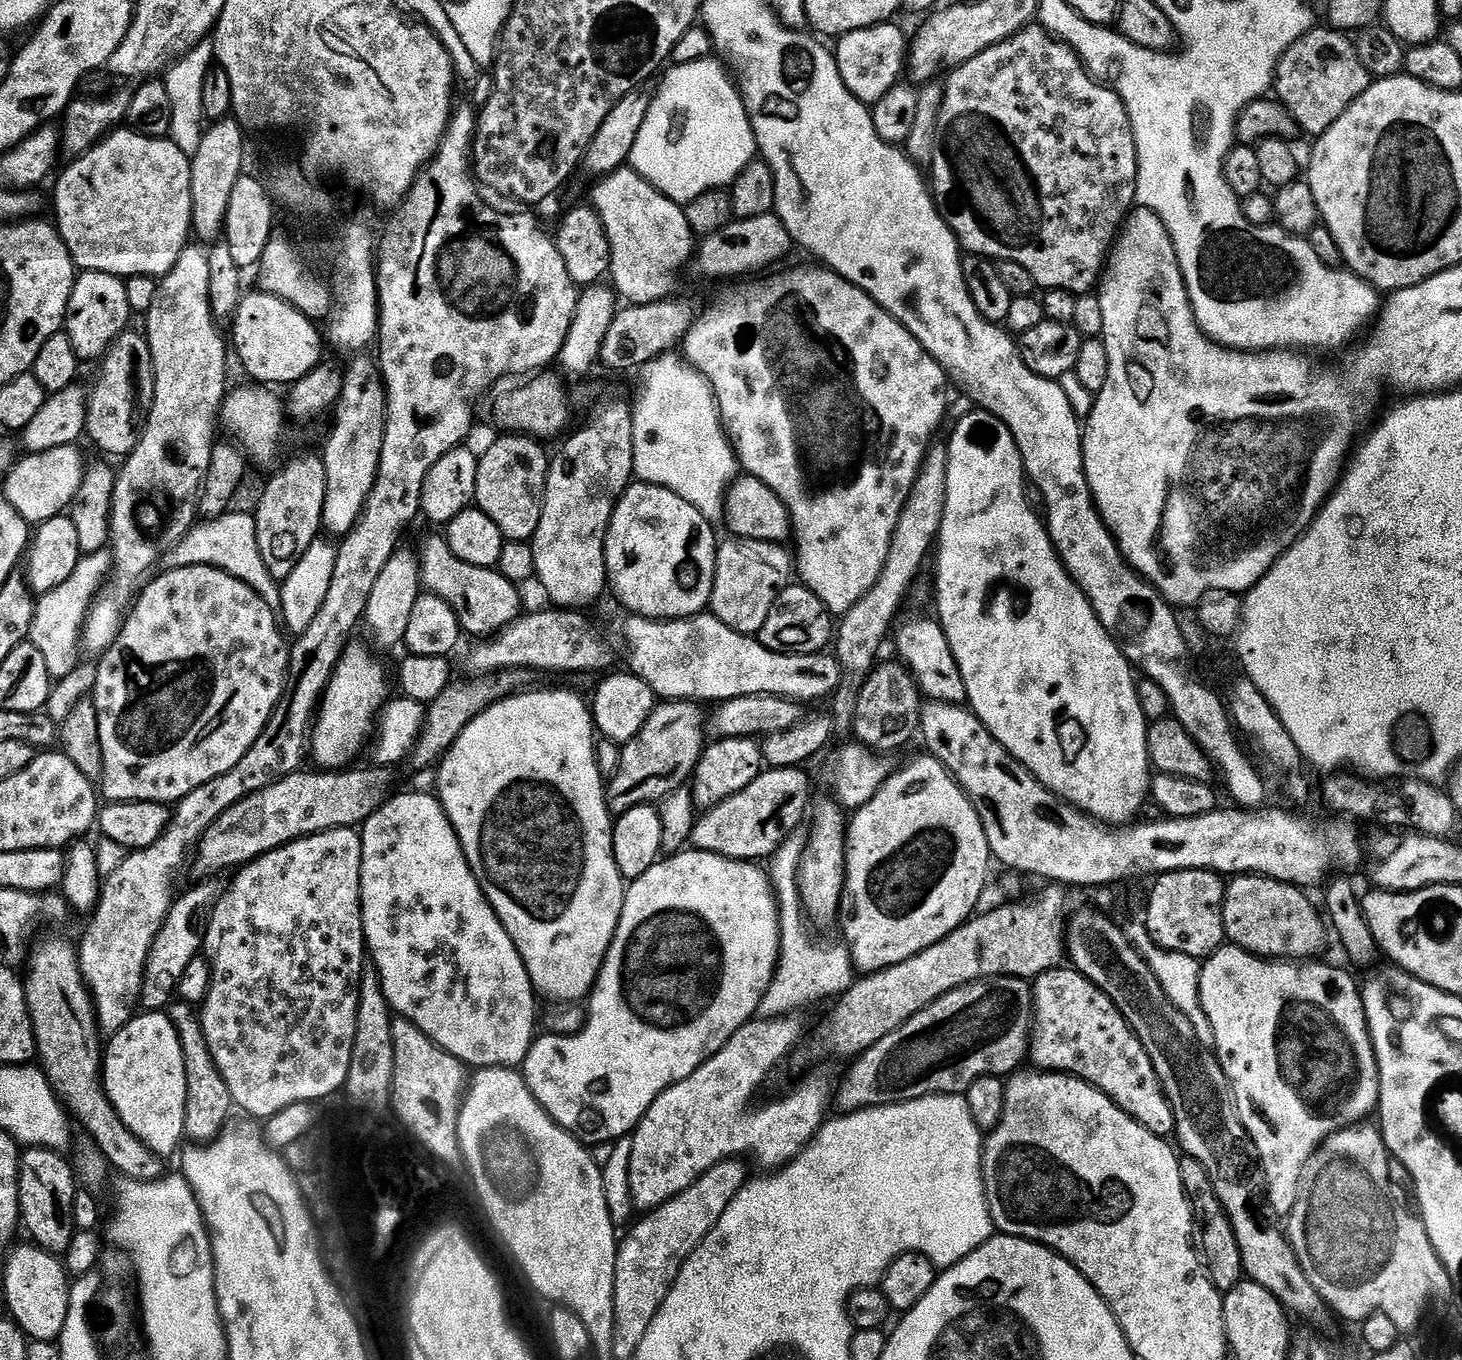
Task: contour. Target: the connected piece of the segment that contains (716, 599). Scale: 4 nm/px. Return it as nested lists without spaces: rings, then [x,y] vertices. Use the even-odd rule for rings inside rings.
[[[728,538],[725,544],[723,541],[716,550],[716,569],[714,570],[714,586],[710,601],[711,615],[717,616],[722,622],[726,622],[726,626],[730,626],[744,636],[759,634],[767,616],[770,615],[770,610],[774,606],[778,594],[783,588],[787,588],[793,579],[794,560],[790,552],[787,552],[788,550],[787,547],[778,544],[758,542],[757,540]]]

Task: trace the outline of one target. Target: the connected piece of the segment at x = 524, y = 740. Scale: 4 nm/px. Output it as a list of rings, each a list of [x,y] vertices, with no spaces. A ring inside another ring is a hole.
[[[540,688],[537,692],[533,690],[521,690],[515,696],[508,696],[505,700],[499,700],[497,704],[491,704],[482,714],[478,714],[478,718],[474,718],[462,730],[462,734],[453,742],[452,749],[445,752],[439,761],[440,768],[440,792],[438,791],[438,799],[440,805],[444,807],[444,813],[450,818],[450,822],[454,826],[454,830],[460,839],[462,850],[468,859],[468,865],[472,868],[472,872],[476,876],[476,881],[480,884],[480,889],[484,891],[484,897],[490,902],[490,906],[498,914],[498,918],[502,922],[502,926],[510,934],[510,938],[514,942],[514,946],[518,950],[518,954],[524,960],[526,970],[532,979],[532,986],[536,989],[541,997],[544,996],[548,1002],[580,1002],[591,993],[596,986],[596,979],[600,977],[600,968],[604,964],[604,960],[608,957],[608,951],[612,945],[614,934],[618,930],[618,922],[622,918],[622,910],[624,909],[624,893],[626,891],[626,881],[618,868],[618,862],[615,858],[615,844],[612,831],[614,829],[614,816],[608,810],[608,797],[606,795],[606,777],[600,772],[597,764],[597,745],[598,745],[598,729],[595,720],[592,719],[592,710],[587,699],[583,700],[576,692],[571,692],[568,688]]]

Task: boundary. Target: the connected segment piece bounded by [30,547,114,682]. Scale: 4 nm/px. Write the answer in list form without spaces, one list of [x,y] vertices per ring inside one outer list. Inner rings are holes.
[[[111,547],[81,555],[78,566],[74,568],[74,574],[62,586],[39,597],[30,643],[38,650],[42,650],[42,658],[46,658],[46,670],[50,670],[53,681],[62,680],[62,674],[68,675],[72,672],[70,666],[78,665],[70,662],[78,662],[81,659],[80,641],[84,622],[88,619],[93,601],[109,579],[113,568]]]

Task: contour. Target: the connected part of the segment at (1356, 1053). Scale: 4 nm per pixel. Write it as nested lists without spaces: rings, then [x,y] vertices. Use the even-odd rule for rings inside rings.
[[[1228,942],[1219,948],[1215,954],[1203,961],[1200,970],[1200,1005],[1206,1014],[1206,1018],[1212,1027],[1211,1039],[1216,1040],[1215,1055],[1220,1061],[1222,1070],[1228,1075],[1232,1083],[1232,1093],[1236,1096],[1236,1105],[1242,1118],[1242,1126],[1248,1132],[1252,1140],[1255,1155],[1264,1163],[1264,1176],[1266,1181],[1266,1200],[1281,1218],[1291,1213],[1296,1205],[1296,1194],[1300,1190],[1300,1179],[1304,1173],[1304,1167],[1310,1162],[1310,1158],[1320,1149],[1328,1137],[1335,1132],[1341,1132],[1344,1128],[1353,1127],[1369,1119],[1368,1115],[1377,1111],[1380,1102],[1380,1071],[1374,1054],[1374,1042],[1370,1038],[1370,1030],[1364,1013],[1364,997],[1361,985],[1348,972],[1340,968],[1331,968],[1328,964],[1316,964],[1320,962],[1277,962],[1272,958],[1261,958],[1252,955],[1251,952],[1236,947]]]

